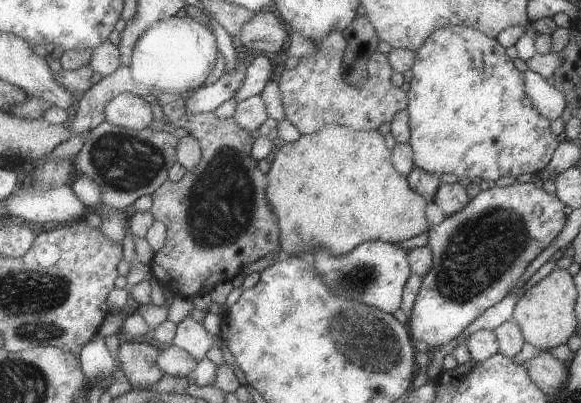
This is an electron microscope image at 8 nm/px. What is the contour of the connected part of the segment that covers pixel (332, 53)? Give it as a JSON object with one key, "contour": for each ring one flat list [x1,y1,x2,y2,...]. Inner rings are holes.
{"contour":[[331,31,329,34,312,41,316,51,304,56,298,65,291,69,277,69,274,81,279,84,280,95,284,103,286,119,290,120,303,134,320,131,326,126,348,126,354,130,376,130,382,123,391,122,394,116,409,107,409,95,406,91,394,87,392,75,395,69,389,60,389,54,378,50,369,61,370,79,364,87,355,88,346,83,343,75,343,59,347,50,347,37,343,31]]}

